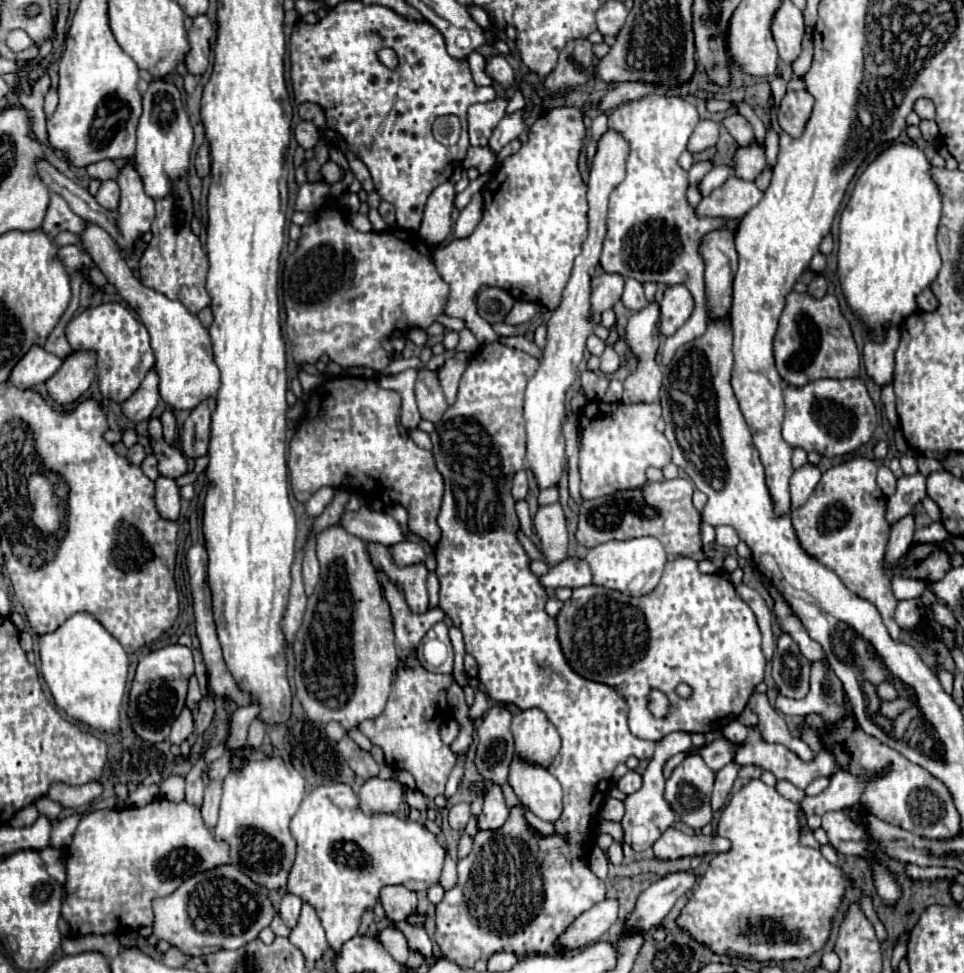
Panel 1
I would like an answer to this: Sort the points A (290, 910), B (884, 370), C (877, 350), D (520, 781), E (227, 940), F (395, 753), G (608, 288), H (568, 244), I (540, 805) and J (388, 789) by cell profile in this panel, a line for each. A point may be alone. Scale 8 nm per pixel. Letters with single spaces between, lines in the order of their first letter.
A
B C
D I
E
F
G
H
J

